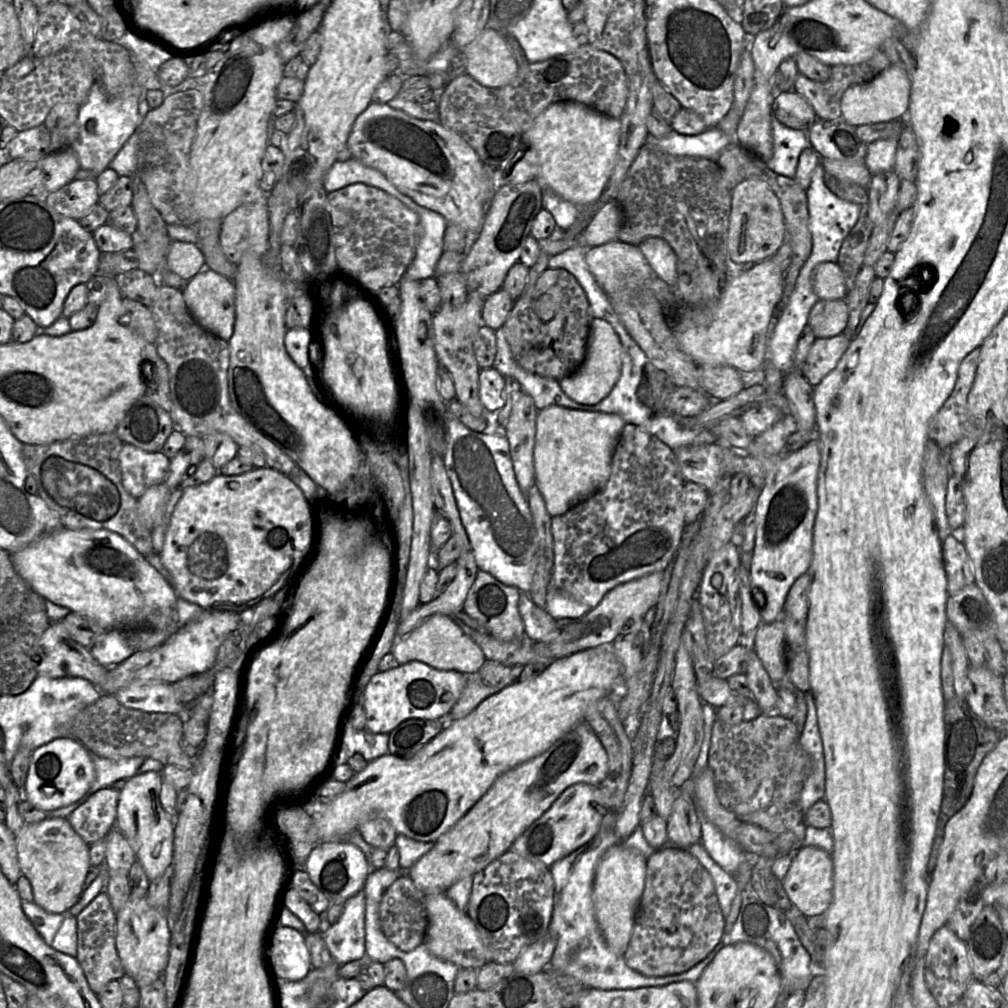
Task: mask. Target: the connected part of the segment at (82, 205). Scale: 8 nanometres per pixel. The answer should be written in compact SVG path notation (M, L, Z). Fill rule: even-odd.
M74 179L60 189L45 195L45 201L56 212L79 220L99 202L96 180Z

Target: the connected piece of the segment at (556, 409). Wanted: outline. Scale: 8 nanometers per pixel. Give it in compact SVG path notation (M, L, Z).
M557 405L538 411L534 444L535 484L551 517L565 514L605 486L611 473L613 452L625 425L617 414Z

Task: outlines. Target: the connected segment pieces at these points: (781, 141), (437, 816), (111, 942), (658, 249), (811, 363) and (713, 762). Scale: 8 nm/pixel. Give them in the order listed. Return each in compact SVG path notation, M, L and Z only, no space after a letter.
M771 114L773 156L766 162L775 173L793 178L801 152L810 147L807 133L783 125Z
M599 645L594 648L579 651L561 659L557 659L547 666L546 670L540 676L528 681L517 681L511 684L500 692L484 700L476 709L464 718L447 724L441 733L421 747L411 757L404 759L387 753L369 762L363 771L355 773L354 776L346 782L346 789L342 794L320 807L320 809L313 814L312 820L316 828L318 841L342 842L343 838L348 834L358 830L363 822L373 816L380 816L390 822L397 834L401 834L421 842L435 842L443 834L449 831L485 795L499 775L541 755L548 750L577 723L584 720L590 706L594 705L598 700L604 697L612 697L618 701L625 695L625 692L626 683L623 677L623 666L613 651L612 645Z
M103 891L77 916L77 955L91 990L98 995L105 986L126 975L116 948L116 913Z
M649 237L638 244L656 274L671 288L677 284L677 257L670 244L660 237Z
M844 333L831 338L816 338L800 369L801 374L813 387L817 386L836 367L850 342Z
M763 712L736 725L715 719L707 767L713 771L720 803L741 822L777 835L782 855L795 853L803 846L806 823L800 794L813 761L803 749L791 719Z

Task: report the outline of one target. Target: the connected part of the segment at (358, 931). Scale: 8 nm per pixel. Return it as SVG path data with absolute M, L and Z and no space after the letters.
M364 889L343 903L339 920L322 935L333 960L339 964L366 958L366 900Z

